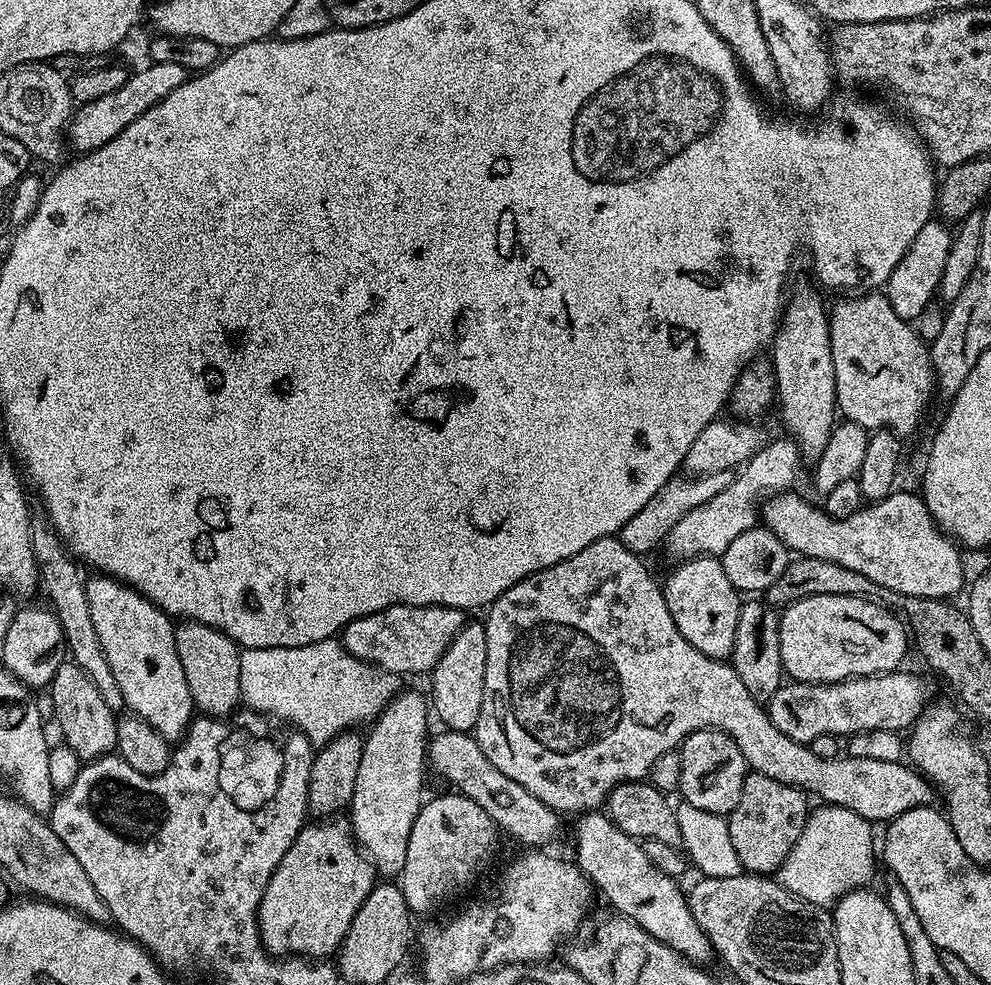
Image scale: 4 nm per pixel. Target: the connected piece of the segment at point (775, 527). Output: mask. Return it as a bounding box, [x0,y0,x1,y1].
[762,490,965,600]

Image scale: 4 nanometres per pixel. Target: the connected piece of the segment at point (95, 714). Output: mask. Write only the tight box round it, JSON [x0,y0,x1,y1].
[50,662,117,761]

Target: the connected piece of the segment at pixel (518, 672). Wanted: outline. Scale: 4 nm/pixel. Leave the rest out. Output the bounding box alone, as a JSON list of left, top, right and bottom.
[474,536,934,822]

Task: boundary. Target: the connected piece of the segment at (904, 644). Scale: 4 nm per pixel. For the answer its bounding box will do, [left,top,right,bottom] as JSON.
[780,594,910,684]

